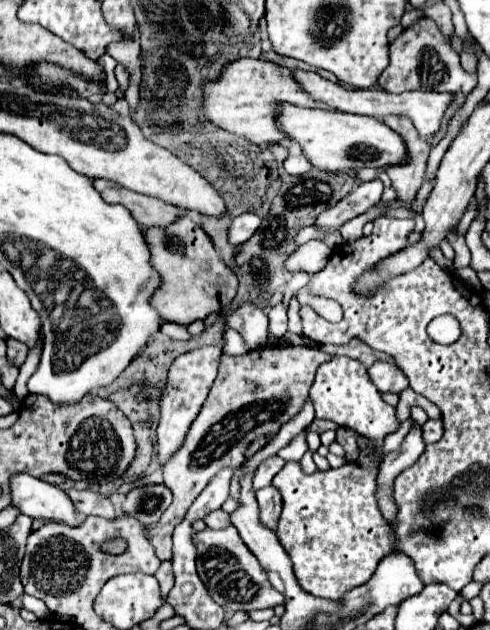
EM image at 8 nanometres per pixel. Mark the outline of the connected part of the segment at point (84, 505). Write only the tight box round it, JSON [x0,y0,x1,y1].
[65,487,117,519]

